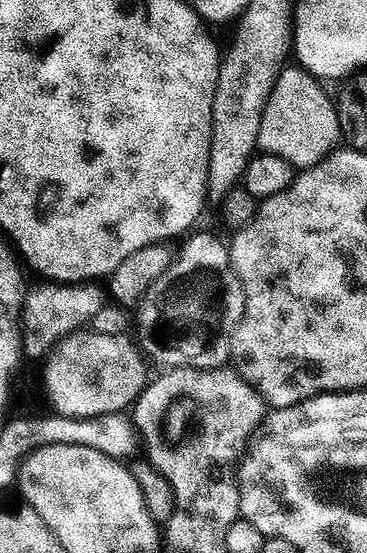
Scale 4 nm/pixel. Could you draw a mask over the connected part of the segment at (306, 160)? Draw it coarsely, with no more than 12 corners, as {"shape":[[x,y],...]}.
{"shape":[[297,64],[279,72],[258,150],[304,171],[343,137],[338,107]]}

